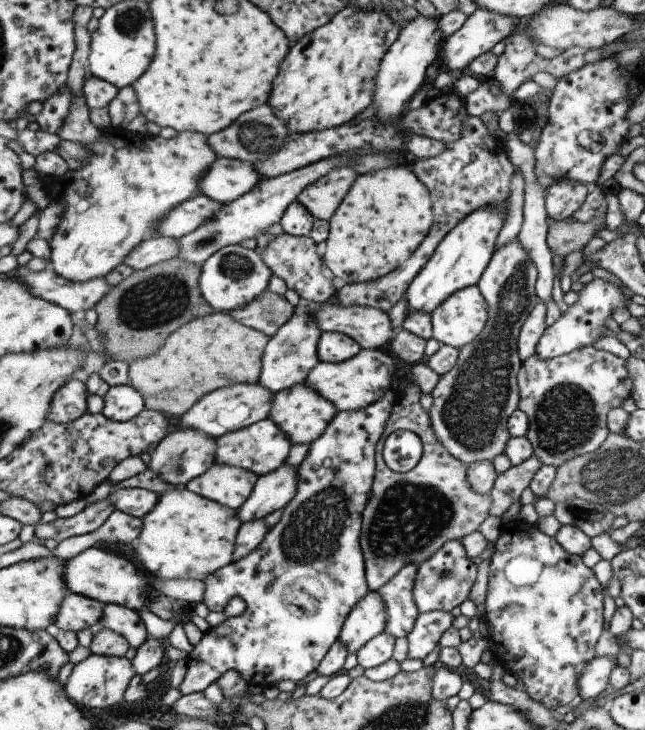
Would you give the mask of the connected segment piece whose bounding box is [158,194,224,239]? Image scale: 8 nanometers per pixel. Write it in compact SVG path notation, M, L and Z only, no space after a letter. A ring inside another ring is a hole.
M197 195L174 208L158 225L158 236L180 239L195 232L202 224L213 219L224 203L207 195Z

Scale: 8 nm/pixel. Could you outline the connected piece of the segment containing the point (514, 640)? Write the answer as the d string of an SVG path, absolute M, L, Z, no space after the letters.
M520 521L519 523L520 526L517 526L515 532L503 532L499 537L499 540L495 543L495 552L490 561L487 612L484 617L489 626L490 645L488 650L493 655L496 663L500 663L507 672L512 673L517 677L518 681L521 681L528 695L535 701L543 703L547 708L554 710L557 707L562 707L569 704L569 702L573 702L575 696L580 696L576 684L579 682L584 668L591 662L591 658L595 656L595 642L597 642L597 638L599 638L599 634L603 630L603 618L601 618L601 612L603 612L603 598L601 596L603 596L603 593L593 571L589 570L587 566L583 566L579 556L567 552L558 543L555 536L547 536L534 523L527 523L525 521Z

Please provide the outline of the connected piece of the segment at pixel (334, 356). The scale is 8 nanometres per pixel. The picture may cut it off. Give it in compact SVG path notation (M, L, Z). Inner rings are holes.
M337 331L323 332L318 344L320 360L328 363L344 363L362 350L362 346L352 336Z

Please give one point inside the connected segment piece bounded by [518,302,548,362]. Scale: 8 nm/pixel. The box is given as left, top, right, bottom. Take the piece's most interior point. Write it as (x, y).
(534, 328)

